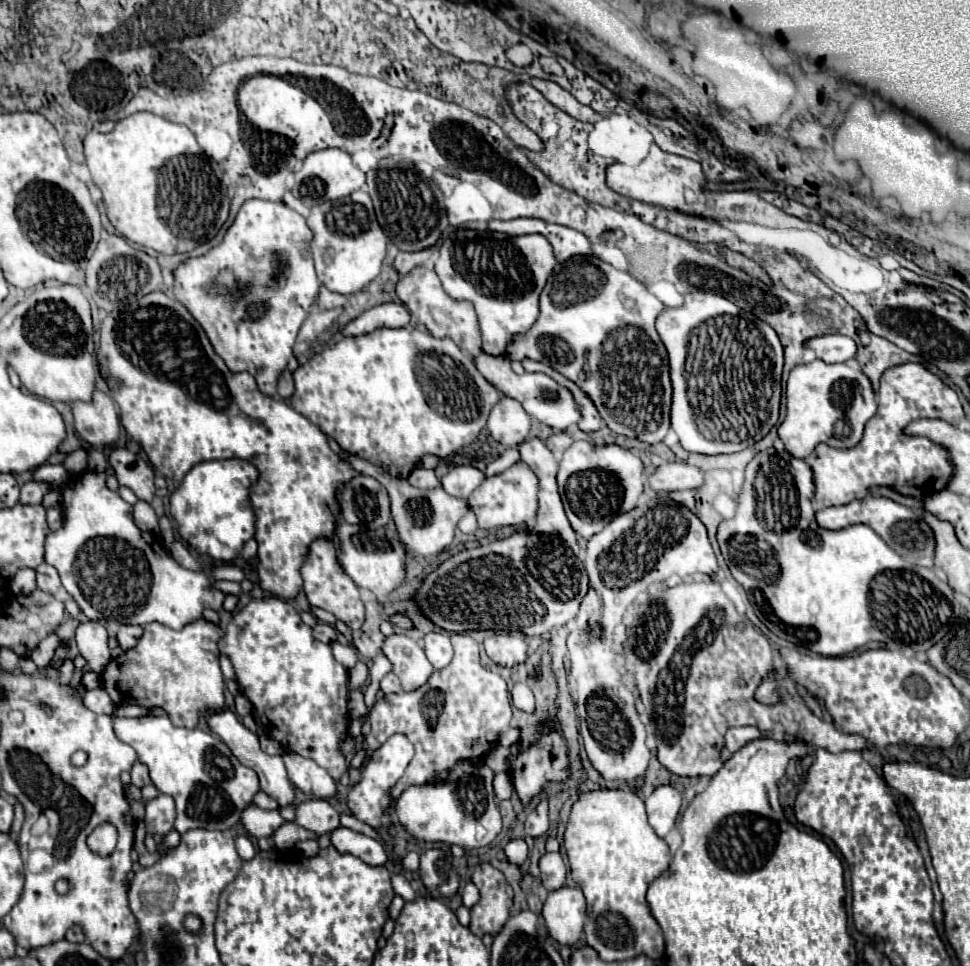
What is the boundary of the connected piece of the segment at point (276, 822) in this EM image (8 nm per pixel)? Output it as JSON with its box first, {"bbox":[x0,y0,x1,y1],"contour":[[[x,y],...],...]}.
{"bbox":[243,804,285,838],"contour":[[[251,804],[245,812],[243,812],[243,828],[255,836],[255,838],[263,838],[273,834],[281,824],[285,824],[285,820],[281,818],[279,810],[261,810],[259,806]]]}

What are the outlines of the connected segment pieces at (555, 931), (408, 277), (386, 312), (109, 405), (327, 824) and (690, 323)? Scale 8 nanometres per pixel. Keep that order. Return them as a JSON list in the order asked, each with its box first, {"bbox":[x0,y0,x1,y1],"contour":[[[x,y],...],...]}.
[{"bbox":[543,886,585,946],"contour":[[[563,886],[547,894],[543,910],[545,926],[549,936],[555,938],[559,944],[575,946],[583,934],[583,920],[585,920],[585,898],[579,886]]]},{"bbox":[397,266,481,358],"contour":[[[417,266],[411,272],[403,274],[399,278],[399,282],[397,282],[397,296],[407,306],[407,310],[411,314],[415,314],[421,324],[425,324],[425,328],[435,338],[451,338],[451,340],[455,340],[455,344],[465,354],[469,354],[471,358],[475,358],[475,354],[481,354],[481,330],[479,330],[475,308],[467,300],[455,300],[455,298],[451,298],[443,290],[441,280],[435,274],[435,270]]]},{"bbox":[341,302,409,336],"contour":[[[387,302],[365,310],[359,318],[351,320],[341,332],[343,336],[361,336],[377,328],[405,328],[409,324],[409,312],[401,312],[401,304]]]},{"bbox":[73,390,119,450],"contour":[[[95,390],[91,402],[73,402],[77,434],[97,450],[113,448],[119,438],[119,416],[113,400]]]},{"bbox":[295,800,339,834],"contour":[[[309,800],[297,806],[295,822],[317,834],[331,834],[339,828],[339,810],[329,800]]]},{"bbox":[657,290,783,454],"contour":[[[697,290],[687,294],[685,306],[665,308],[665,312],[657,318],[657,332],[667,348],[671,366],[671,382],[673,382],[671,426],[687,452],[699,454],[739,452],[747,446],[753,446],[775,426],[779,418],[783,346],[779,342],[779,336],[769,324],[761,322],[751,312],[737,308],[723,296]]]}]

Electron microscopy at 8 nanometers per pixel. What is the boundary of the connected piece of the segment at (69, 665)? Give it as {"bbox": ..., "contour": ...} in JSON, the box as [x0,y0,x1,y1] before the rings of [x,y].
{"bbox":[59,656,75,684],"contour":[[[67,656],[65,662],[63,662],[63,666],[59,668],[59,682],[61,682],[61,684],[69,684],[71,678],[73,678],[73,670],[75,670],[73,660]]]}

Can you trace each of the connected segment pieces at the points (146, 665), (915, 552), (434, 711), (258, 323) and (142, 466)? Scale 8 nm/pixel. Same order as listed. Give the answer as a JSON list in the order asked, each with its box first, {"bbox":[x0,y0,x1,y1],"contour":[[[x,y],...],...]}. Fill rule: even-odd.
[{"bbox":[101,620,225,728],"contour":[[[197,620],[181,630],[171,630],[159,622],[145,626],[137,646],[113,658],[101,672],[101,688],[115,706],[139,704],[143,708],[163,708],[173,726],[191,728],[207,712],[223,708],[225,680],[219,668],[217,642],[223,630],[211,622]]]},{"bbox":[817,496,935,560],"contour":[[[865,496],[863,500],[853,500],[843,506],[823,508],[817,512],[817,524],[829,530],[841,530],[853,524],[867,524],[903,558],[917,560],[923,556],[933,556],[933,550],[935,550],[935,536],[933,536],[933,530],[927,526],[923,514],[883,496]]]},{"bbox":[365,634,511,802],"contour":[[[451,634],[451,644],[455,652],[453,660],[443,670],[435,670],[421,688],[385,694],[371,708],[371,734],[365,738],[369,750],[377,750],[391,734],[407,736],[415,750],[409,762],[409,774],[389,790],[393,802],[409,786],[447,780],[455,762],[483,762],[487,752],[497,746],[501,734],[509,728],[511,694],[505,680],[481,666],[479,644],[469,634]]]},{"bbox":[173,200,319,398],"contour":[[[247,200],[219,246],[211,248],[203,256],[185,260],[173,270],[173,296],[203,326],[215,352],[225,360],[231,372],[249,372],[255,378],[259,390],[269,398],[277,398],[277,380],[287,368],[289,356],[293,354],[297,332],[317,306],[319,282],[315,276],[313,260],[303,258],[297,248],[299,242],[307,244],[311,238],[313,234],[305,218],[287,204]],[[251,304],[265,304],[267,310],[263,310],[263,314],[257,318],[249,318],[247,306]]]},{"bbox":[109,448,155,496],"contour":[[[115,448],[111,450],[109,464],[115,470],[119,484],[129,486],[135,496],[155,496],[153,470],[137,454],[129,452],[127,448]]]}]

